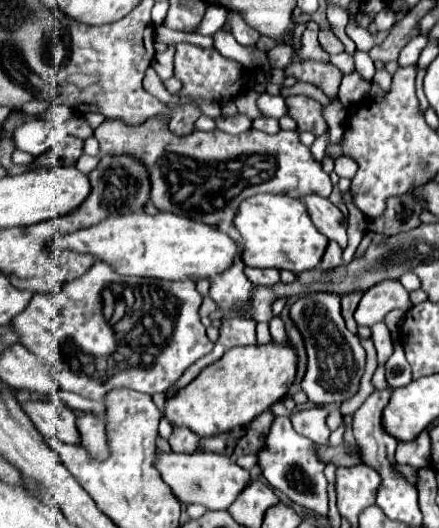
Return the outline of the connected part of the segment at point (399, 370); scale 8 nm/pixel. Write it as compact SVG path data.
M391 333L391 339L393 339L393 355L387 359L387 365L385 365L385 379L391 387L405 387L411 383L411 365L409 361L405 359L405 353L403 353L403 345L399 341L399 335L397 333Z

